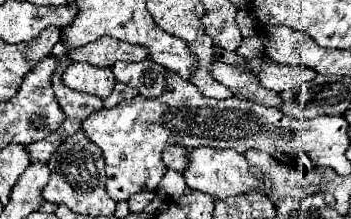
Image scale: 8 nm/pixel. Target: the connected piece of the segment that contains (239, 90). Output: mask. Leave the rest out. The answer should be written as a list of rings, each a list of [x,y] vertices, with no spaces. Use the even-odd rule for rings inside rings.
[[[219,60],[211,62],[211,74],[225,84],[227,88],[233,90],[233,94],[241,100],[249,100],[249,102],[259,102],[263,106],[273,106],[273,108],[281,108],[281,98],[277,92],[271,92],[267,88],[263,88],[259,84],[259,80],[255,80],[253,74],[247,74],[239,68],[233,68],[229,64],[223,64]]]

